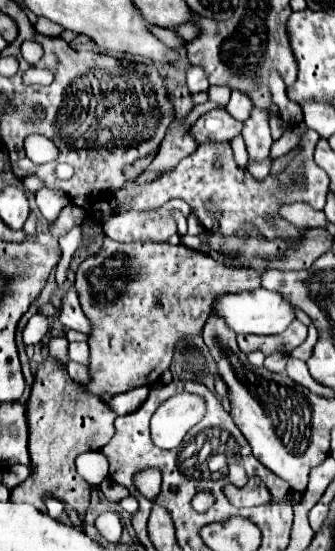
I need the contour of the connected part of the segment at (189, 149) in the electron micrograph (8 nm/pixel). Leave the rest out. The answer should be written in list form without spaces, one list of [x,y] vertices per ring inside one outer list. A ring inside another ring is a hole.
[[[172,126],[166,134],[166,140],[160,146],[158,156],[152,160],[152,164],[137,177],[138,184],[148,184],[152,180],[156,180],[160,174],[164,172],[172,172],[176,162],[180,162],[182,158],[190,156],[196,150],[196,140],[192,140],[190,130],[180,130],[178,126]]]

